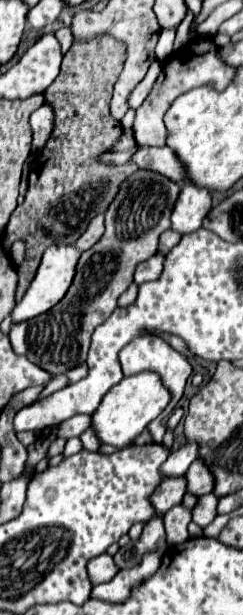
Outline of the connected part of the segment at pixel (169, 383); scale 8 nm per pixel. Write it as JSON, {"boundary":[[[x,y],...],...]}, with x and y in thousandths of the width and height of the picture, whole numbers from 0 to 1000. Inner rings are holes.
{"boundary":[[[593,548],[593,551],[551,551],[543,558],[527,558],[527,564],[510,564],[510,571],[494,571],[494,590],[502,590],[502,607],[510,607],[510,613],[535,613],[535,610],[560,610],[560,607],[584,607],[584,603],[634,603],[634,607],[658,610],[658,620],[667,620],[675,629],[700,636],[708,649],[691,662],[605,694],[626,707],[626,717],[634,720],[667,720],[683,704],[683,694],[663,689],[663,683],[687,673],[704,673],[724,663],[741,646],[749,646],[765,616],[774,616],[782,607],[790,607],[790,597],[782,597],[782,590],[774,590],[774,584],[765,584],[749,574],[716,571],[675,551],[658,551],[658,548]]]}

